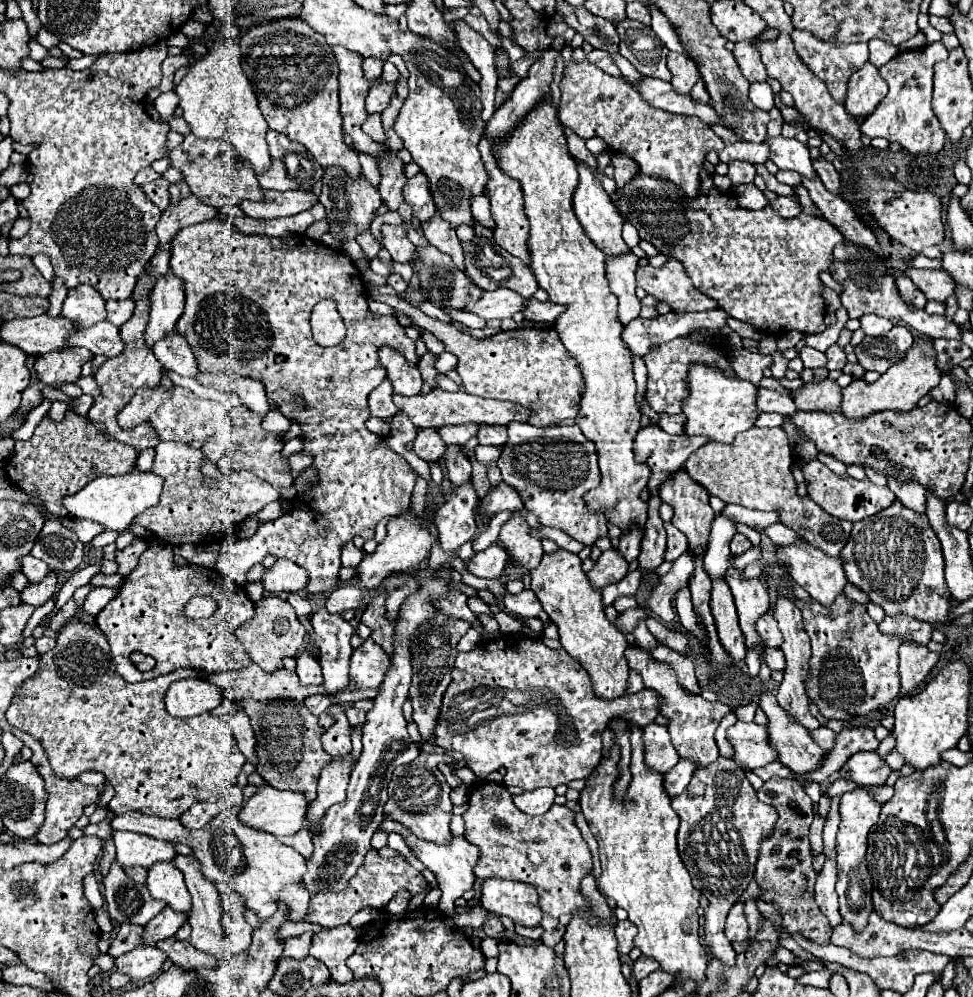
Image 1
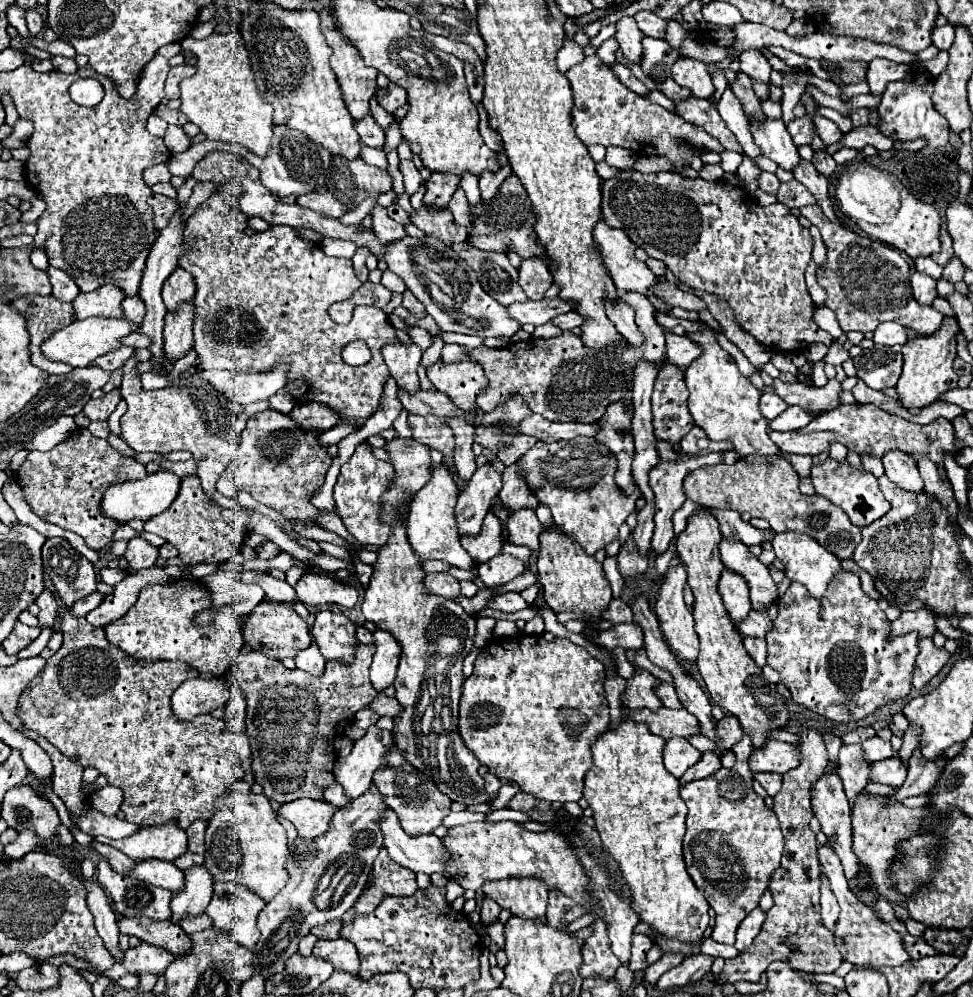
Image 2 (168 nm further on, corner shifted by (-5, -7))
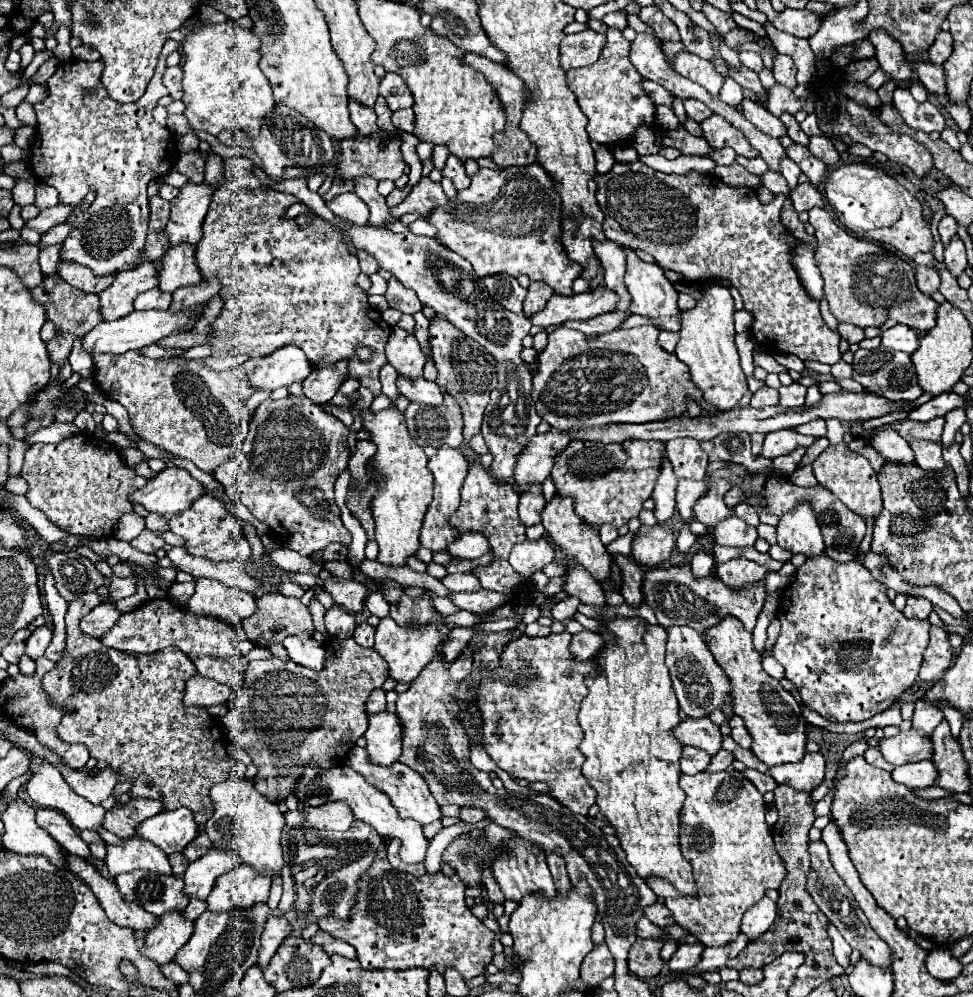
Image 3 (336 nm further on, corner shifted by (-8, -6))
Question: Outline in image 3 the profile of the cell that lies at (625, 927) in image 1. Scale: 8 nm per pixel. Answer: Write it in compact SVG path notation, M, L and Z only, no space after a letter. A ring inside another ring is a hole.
M638 938L628 952L630 974L642 980L658 976L664 966L664 960L660 958L660 948L662 948L662 940L658 938L650 938L650 940Z

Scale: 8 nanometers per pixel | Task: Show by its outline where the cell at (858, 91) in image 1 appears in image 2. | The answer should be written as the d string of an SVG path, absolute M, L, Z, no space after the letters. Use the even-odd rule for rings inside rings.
M873 59L867 69L867 85L869 93L881 97L887 89L889 81L897 81L909 73L909 65L901 65L889 59Z

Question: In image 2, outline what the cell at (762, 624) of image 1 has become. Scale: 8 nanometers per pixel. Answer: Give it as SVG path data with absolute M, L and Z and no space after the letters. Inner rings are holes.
M751 611L747 615L747 621L739 625L743 637L755 637L755 639L765 639L771 629L773 629L773 621L767 617L767 613L755 613L755 611Z

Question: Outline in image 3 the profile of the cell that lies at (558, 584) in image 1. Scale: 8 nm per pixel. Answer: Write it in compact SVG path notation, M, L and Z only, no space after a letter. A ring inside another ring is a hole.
M554 496L550 502L546 502L544 510L542 510L542 524L550 536L550 540L556 542L556 546L568 556L574 558L578 564L582 564L596 580L604 580L610 574L610 564L612 558L606 550L606 546L602 544L600 536L598 536L598 528L588 526L576 512L574 512L574 500L572 498L564 498L564 496Z

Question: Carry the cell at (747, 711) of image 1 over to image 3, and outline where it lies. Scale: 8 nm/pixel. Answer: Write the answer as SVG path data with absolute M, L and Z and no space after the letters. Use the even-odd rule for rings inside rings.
M740 772L682 776L680 788L686 792L680 810L680 846L692 866L696 892L682 896L668 880L656 876L646 882L656 896L666 900L680 928L688 930L704 946L722 946L738 936L744 912L764 898L768 888L780 888L786 872L774 852L770 826L764 822L766 802Z

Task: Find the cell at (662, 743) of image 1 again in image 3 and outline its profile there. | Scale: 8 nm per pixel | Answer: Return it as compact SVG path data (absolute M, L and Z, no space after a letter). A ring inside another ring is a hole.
M686 746L684 752L682 752L682 774L698 774L698 772L704 772L710 764L710 754L708 752L702 752L700 748L690 748Z

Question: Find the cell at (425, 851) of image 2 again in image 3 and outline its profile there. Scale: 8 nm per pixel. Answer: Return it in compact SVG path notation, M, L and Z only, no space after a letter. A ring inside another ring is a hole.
M314 760L306 762L302 766L302 776L298 778L298 784L294 788L294 796L298 798L298 802L306 804L306 806L322 806L326 802L336 802L342 800L346 804L350 804L350 808L354 810L354 816L366 824L370 824L378 834L388 834L392 838L398 838L402 842L400 846L400 856L406 862L422 862L426 848L428 848L428 840L422 834L422 826L416 820L410 818L400 818L398 810L392 806L390 798L376 790L372 784L368 784L358 772L354 772L348 766L336 766L330 770L320 768Z

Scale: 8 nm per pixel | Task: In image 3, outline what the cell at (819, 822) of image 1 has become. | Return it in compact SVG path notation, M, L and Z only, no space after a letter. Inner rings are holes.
M830 924L828 926L828 932L830 932L830 940L832 940L832 944L834 944L834 958L836 958L836 962L842 966L842 968L846 968L848 964L850 964L850 952L852 952L852 948L850 948L850 944L838 934L838 930Z

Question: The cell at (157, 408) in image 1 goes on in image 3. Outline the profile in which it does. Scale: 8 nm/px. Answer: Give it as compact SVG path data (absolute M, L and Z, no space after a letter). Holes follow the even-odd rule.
M134 350L120 355L94 354L92 360L96 386L106 398L120 402L128 410L130 426L142 440L162 446L170 454L192 460L200 470L208 472L212 472L216 466L226 462L236 450L242 448L242 440L248 434L250 422L246 400L256 392L254 386L248 382L246 370L242 366L216 372L210 370L202 360L152 360Z

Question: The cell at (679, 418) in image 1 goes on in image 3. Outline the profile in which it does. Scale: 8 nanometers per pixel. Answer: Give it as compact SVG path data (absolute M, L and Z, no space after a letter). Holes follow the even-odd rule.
M722 434L714 440L702 442L702 450L710 460L726 460L734 464L742 464L750 472L772 472L772 460L762 456L752 456L750 436L746 434Z

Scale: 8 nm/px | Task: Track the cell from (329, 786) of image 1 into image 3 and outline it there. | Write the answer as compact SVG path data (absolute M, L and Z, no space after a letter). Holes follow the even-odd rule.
M394 712L372 714L364 738L368 742L366 750L378 766L390 766L402 754L402 722Z

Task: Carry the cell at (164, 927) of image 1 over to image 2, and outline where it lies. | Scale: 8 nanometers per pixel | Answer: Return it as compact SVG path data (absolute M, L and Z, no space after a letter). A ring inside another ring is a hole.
M203 865L187 869L183 891L175 893L171 899L171 923L179 925L183 919L203 915L213 895L211 883L211 875L203 869Z

